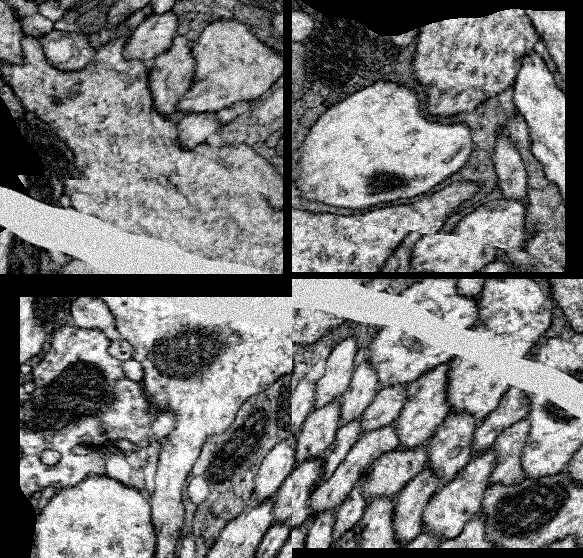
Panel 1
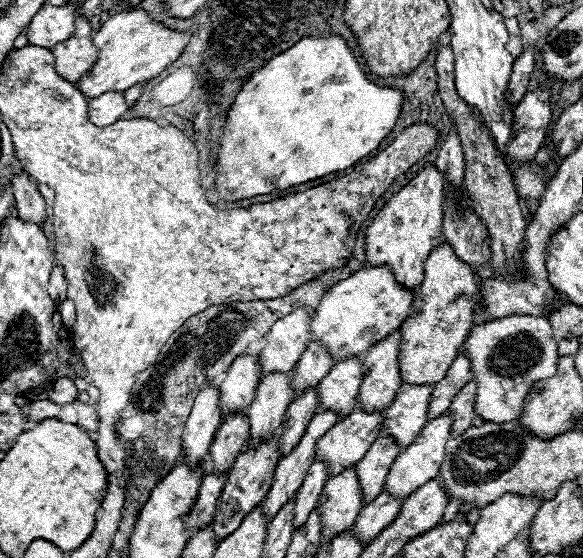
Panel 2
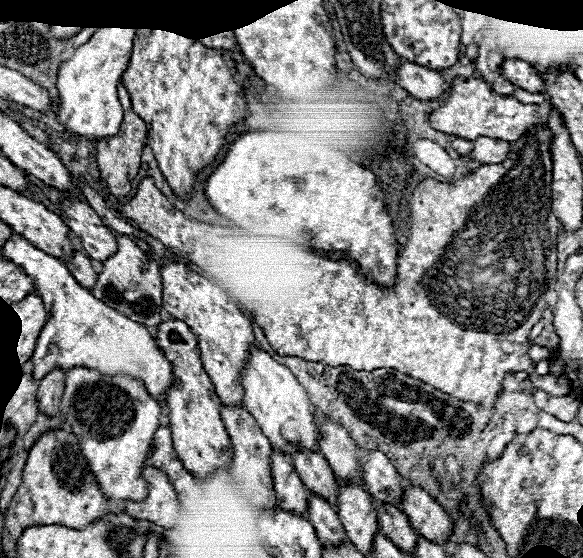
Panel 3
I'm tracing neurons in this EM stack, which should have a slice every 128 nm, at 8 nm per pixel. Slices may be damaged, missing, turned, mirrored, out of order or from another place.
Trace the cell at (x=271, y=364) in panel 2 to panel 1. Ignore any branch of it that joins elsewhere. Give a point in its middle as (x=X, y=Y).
(x=339, y=368)

